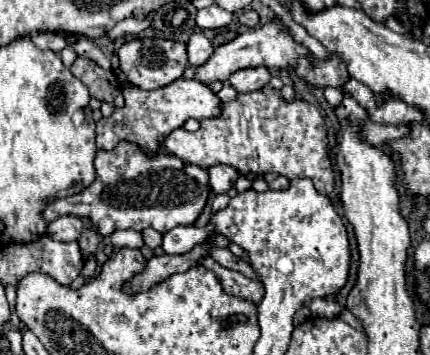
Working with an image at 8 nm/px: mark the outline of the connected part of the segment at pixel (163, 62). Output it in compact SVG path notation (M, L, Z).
M138 39L124 43L118 51L120 69L126 73L128 81L140 89L158 89L182 77L188 59L186 45L178 41L160 41L160 39Z

